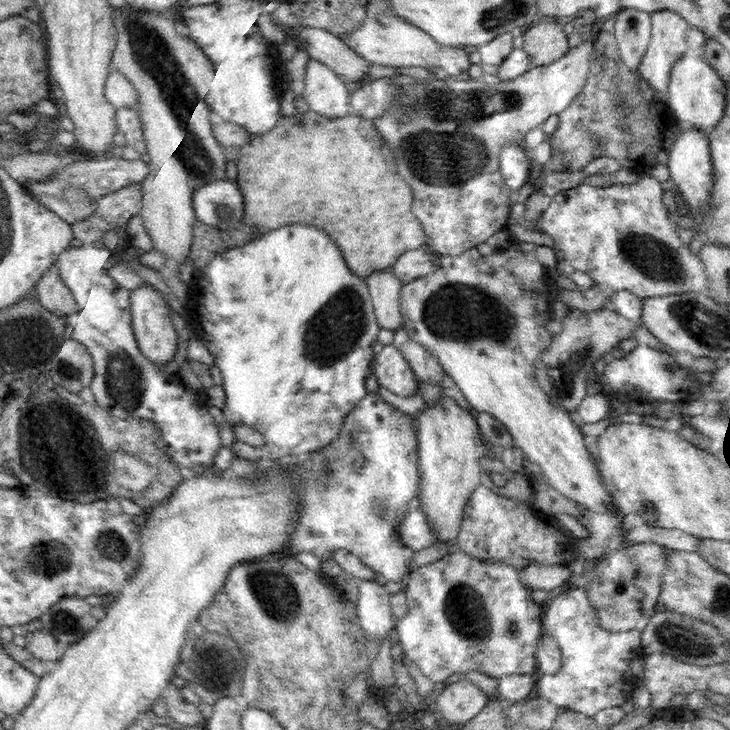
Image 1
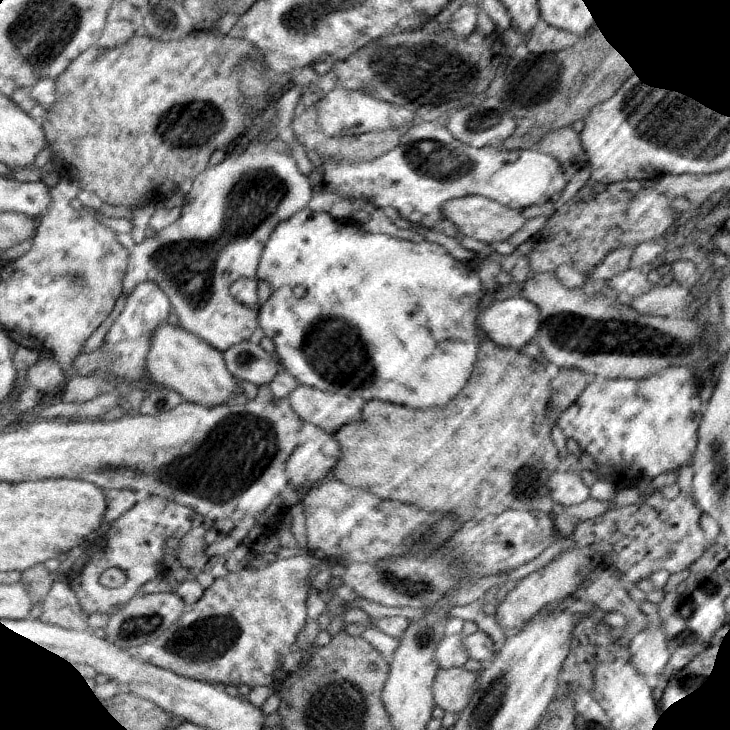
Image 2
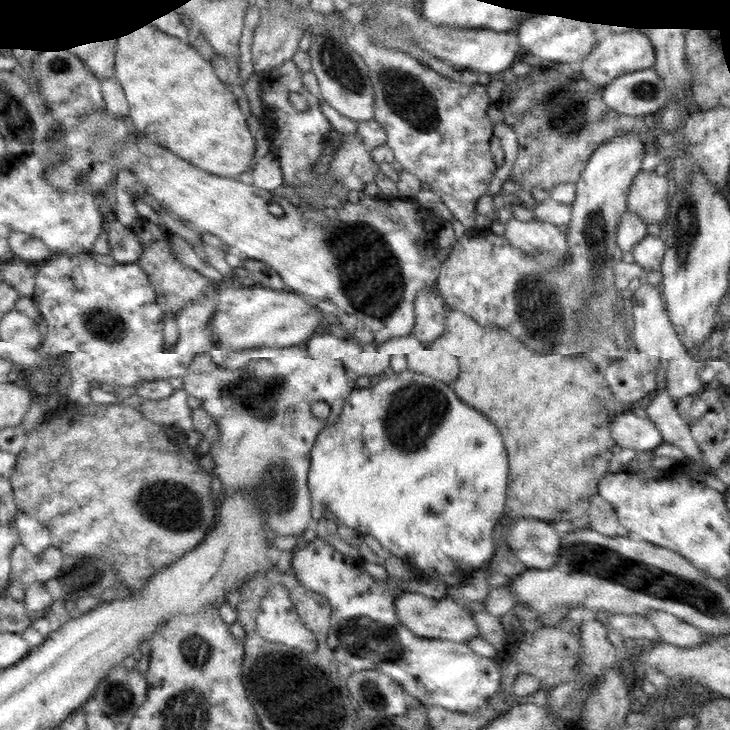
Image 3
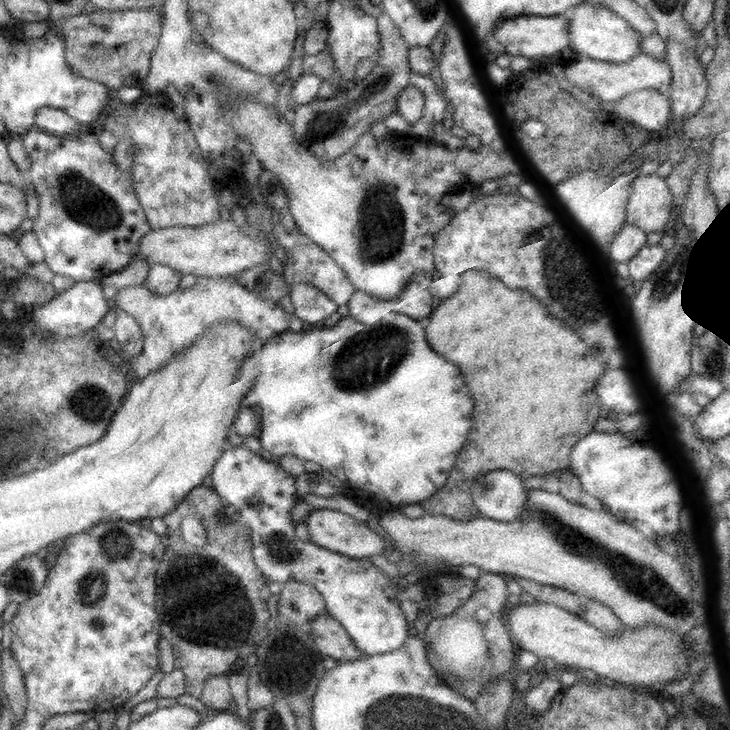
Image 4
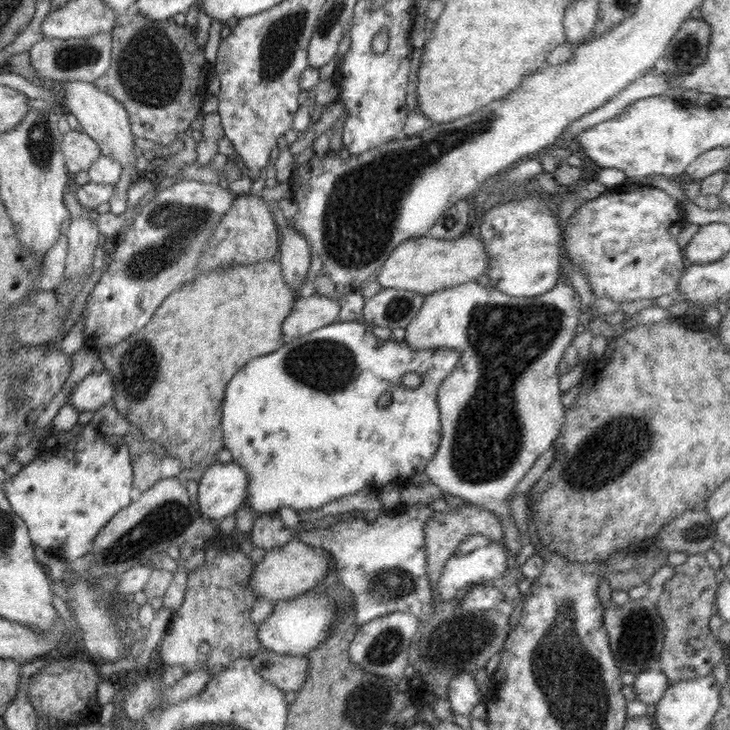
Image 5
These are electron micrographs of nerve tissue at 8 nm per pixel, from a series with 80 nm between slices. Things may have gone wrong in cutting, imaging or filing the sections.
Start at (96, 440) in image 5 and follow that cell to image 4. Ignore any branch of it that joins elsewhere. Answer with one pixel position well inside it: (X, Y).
(638, 483)

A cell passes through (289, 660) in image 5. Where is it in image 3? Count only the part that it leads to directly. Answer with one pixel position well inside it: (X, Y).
(451, 727)

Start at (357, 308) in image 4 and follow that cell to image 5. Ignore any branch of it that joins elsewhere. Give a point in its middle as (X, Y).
(310, 313)

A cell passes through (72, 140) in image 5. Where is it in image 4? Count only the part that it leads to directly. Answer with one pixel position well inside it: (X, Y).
(648, 206)

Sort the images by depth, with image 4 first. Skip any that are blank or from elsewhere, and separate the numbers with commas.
4, 1, 3, 2, 5

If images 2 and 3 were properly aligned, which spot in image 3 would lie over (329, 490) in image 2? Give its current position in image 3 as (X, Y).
(455, 291)

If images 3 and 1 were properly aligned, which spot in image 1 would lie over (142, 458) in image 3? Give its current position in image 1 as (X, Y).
(328, 626)

